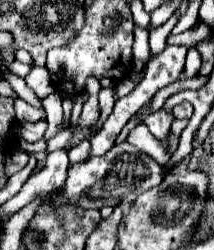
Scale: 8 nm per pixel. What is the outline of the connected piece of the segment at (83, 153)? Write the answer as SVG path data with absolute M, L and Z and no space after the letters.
M83 140L79 146L75 146L75 148L69 152L69 164L79 164L79 162L87 160L87 158L89 158L89 148L91 148L89 140Z

